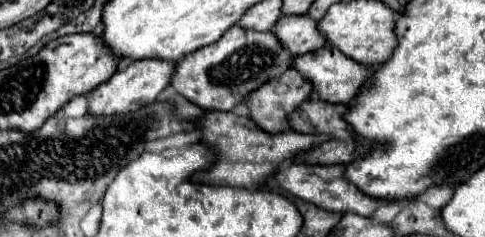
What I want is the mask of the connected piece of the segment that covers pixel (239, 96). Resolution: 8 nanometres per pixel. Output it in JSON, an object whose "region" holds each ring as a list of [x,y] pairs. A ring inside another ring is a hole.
{"region":[[[232,26],[218,42],[202,46],[202,50],[182,58],[170,84],[180,96],[204,110],[234,110],[252,90],[264,82],[280,78],[286,68],[292,68],[292,60],[294,56],[272,32]]]}

